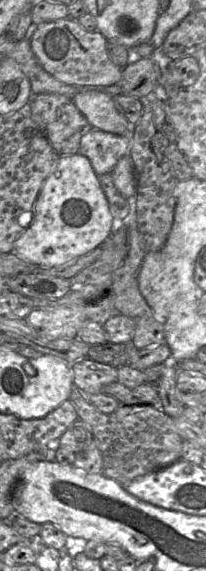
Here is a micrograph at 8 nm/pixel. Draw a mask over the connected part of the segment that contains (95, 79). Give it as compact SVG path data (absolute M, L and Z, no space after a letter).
M62 18L34 26L28 39L42 67L60 82L76 87L106 87L121 79L123 68L109 57L107 39L99 31L86 31L76 19Z

